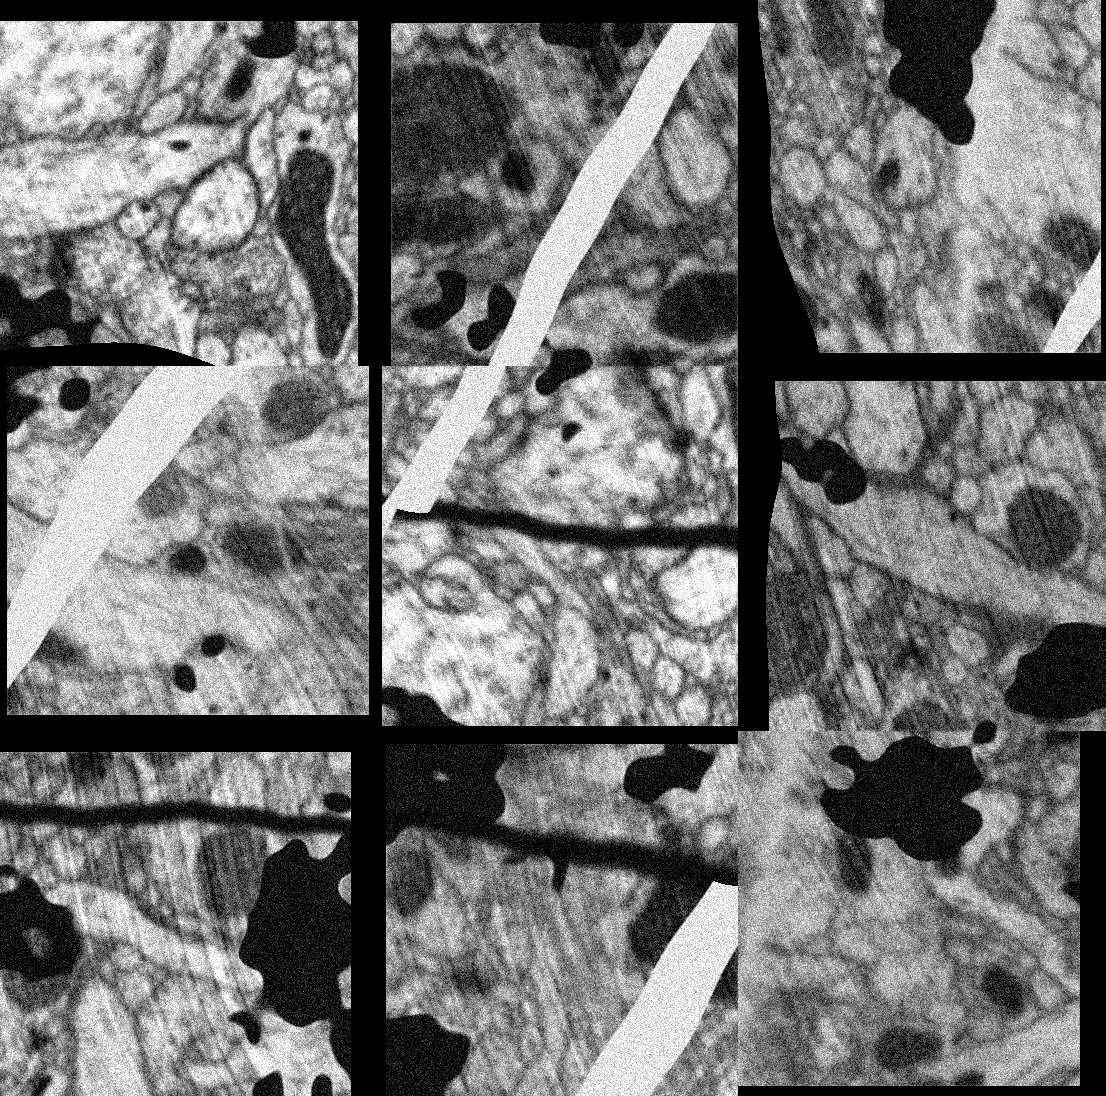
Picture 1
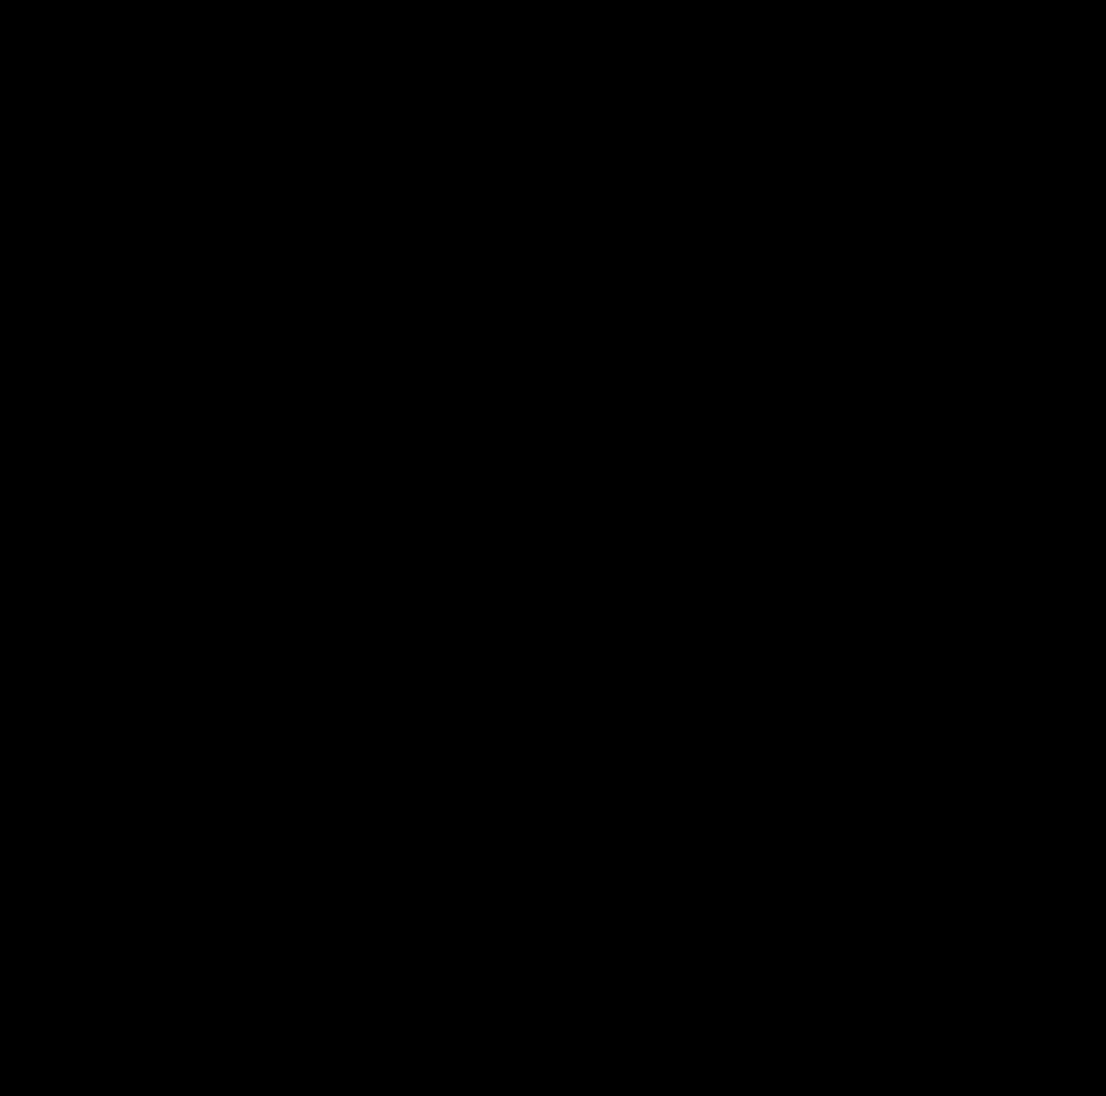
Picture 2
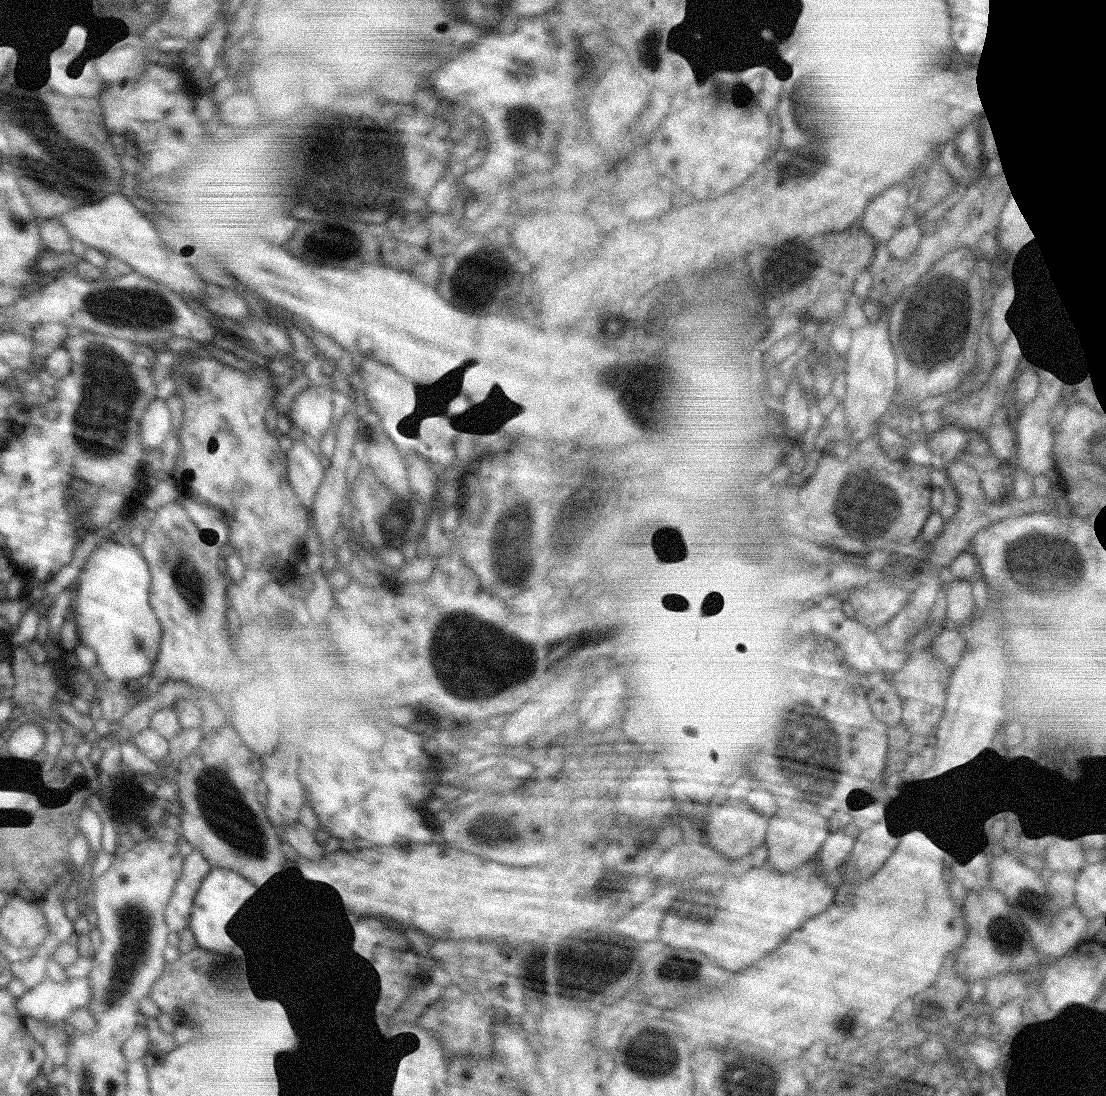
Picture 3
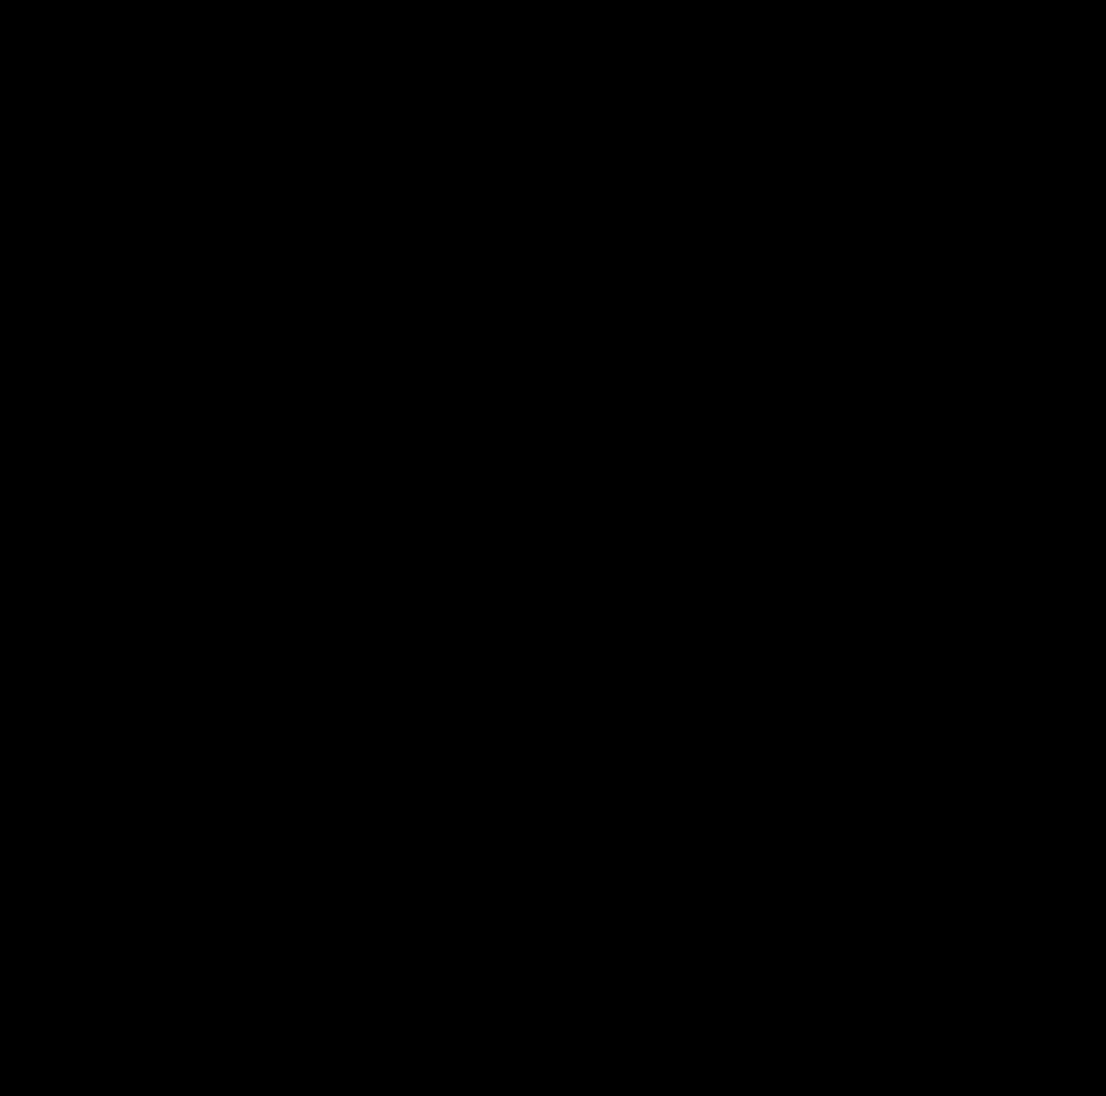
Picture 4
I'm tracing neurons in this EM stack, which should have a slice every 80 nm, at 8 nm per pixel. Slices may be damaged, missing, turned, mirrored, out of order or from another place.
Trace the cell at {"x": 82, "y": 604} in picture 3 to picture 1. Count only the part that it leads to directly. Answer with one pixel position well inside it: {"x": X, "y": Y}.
{"x": 710, "y": 585}

